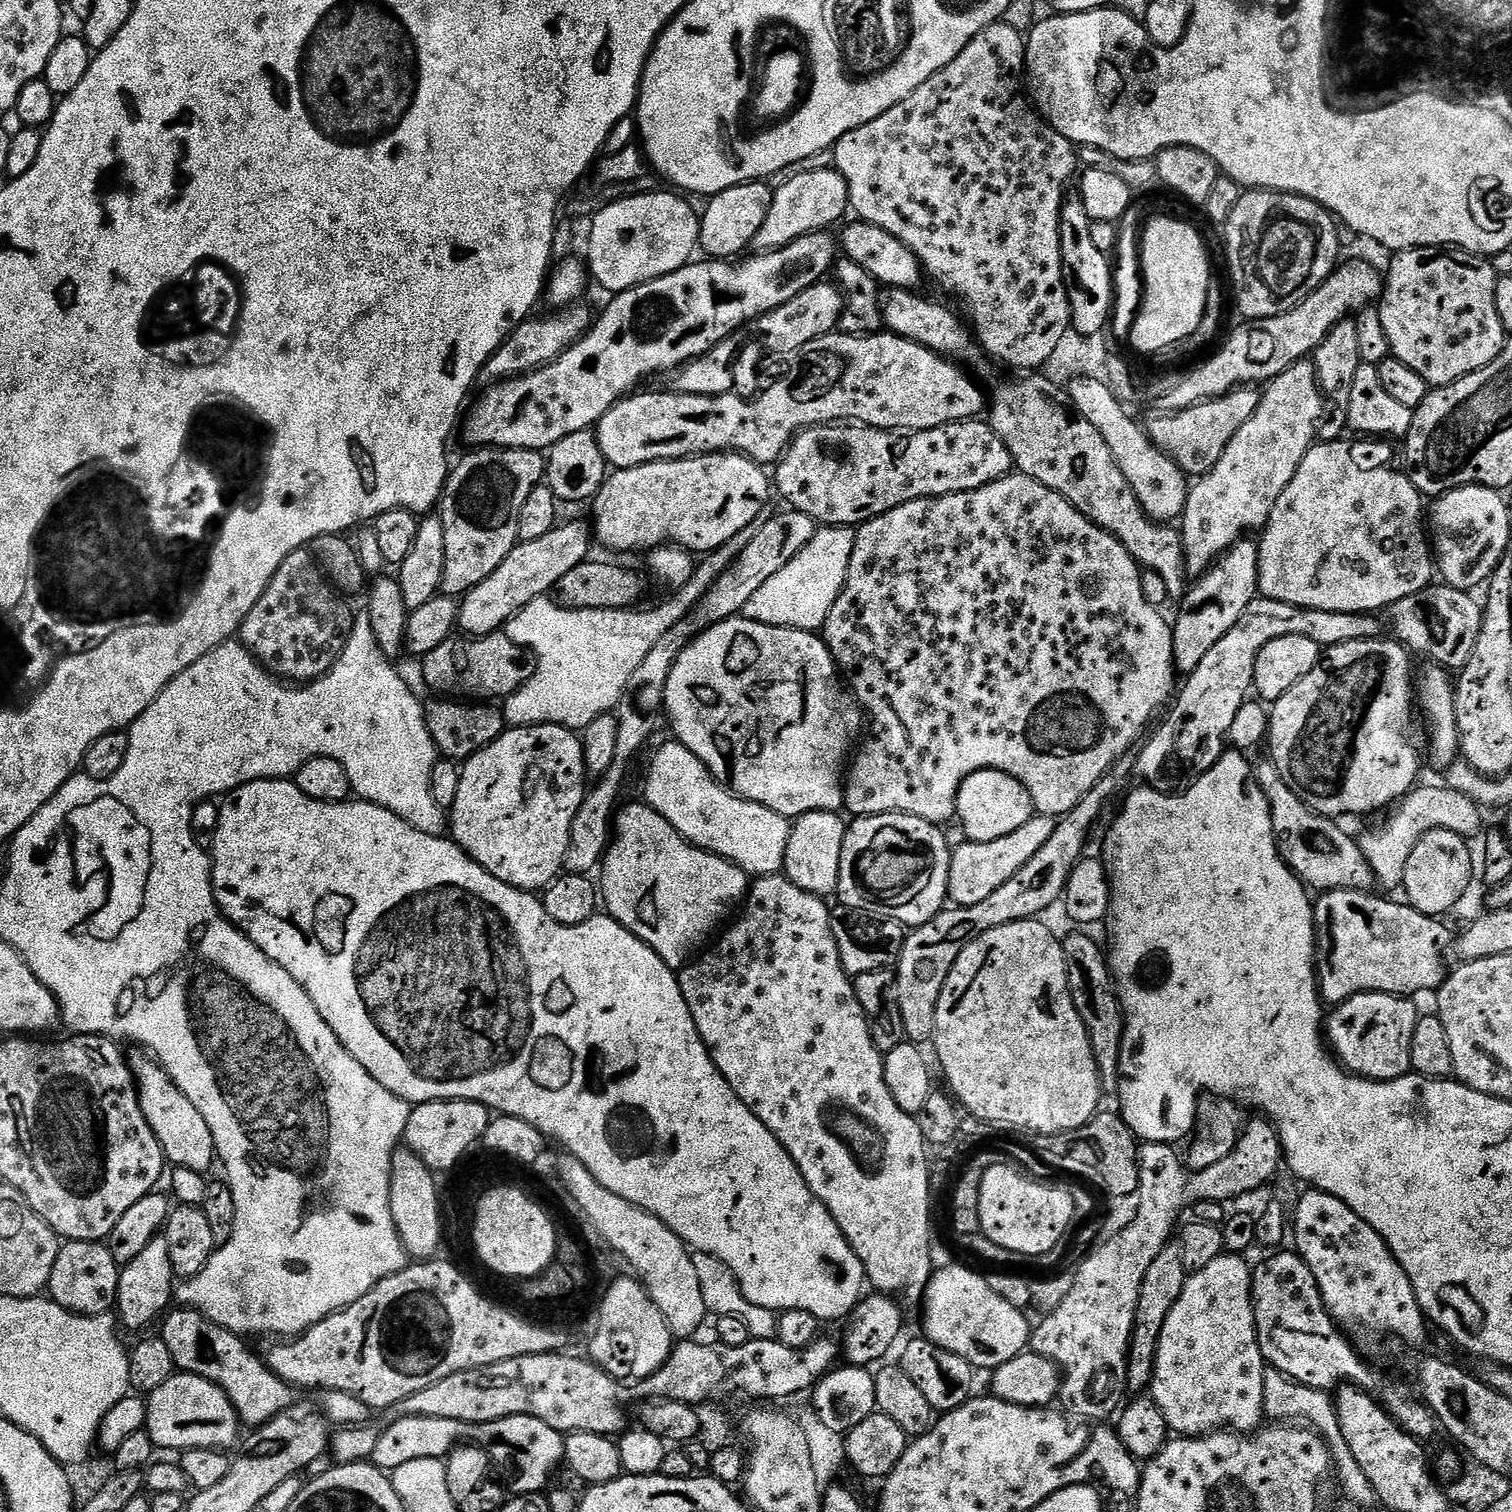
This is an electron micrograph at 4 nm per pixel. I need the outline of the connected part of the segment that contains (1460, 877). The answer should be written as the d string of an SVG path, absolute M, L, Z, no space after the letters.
M1430 830L1414 846L1414 854L1410 854L1410 859L1406 861L1404 871L1404 882L1402 892L1405 892L1407 903L1427 916L1437 918L1447 917L1447 912L1459 902L1464 896L1464 891L1468 888L1468 883L1472 880L1472 852L1468 849L1469 841L1463 836L1454 834L1450 830Z

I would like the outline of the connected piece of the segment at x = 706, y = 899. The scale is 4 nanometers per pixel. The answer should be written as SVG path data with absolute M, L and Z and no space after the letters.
M647 802L639 803L625 803L614 817L614 835L598 876L598 884L602 889L602 904L603 907L604 904L608 907L605 908L607 915L617 920L623 928L630 929L639 940L649 944L658 954L658 958L666 962L668 968L679 970L709 943L708 935L728 915L731 917L737 911L738 905L747 897L750 877L747 871L738 865L691 844Z

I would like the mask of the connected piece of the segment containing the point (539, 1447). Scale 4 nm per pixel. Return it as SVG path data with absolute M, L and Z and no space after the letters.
M403 1416L391 1421L378 1438L371 1463L381 1472L391 1474L398 1466L422 1458L444 1460L453 1449L465 1442L479 1445L488 1452L491 1467L500 1471L503 1483L513 1493L543 1493L548 1483L553 1483L558 1469L565 1463L565 1437L558 1430L546 1426L533 1416L498 1418L489 1424L467 1424L454 1418L430 1418L429 1416Z

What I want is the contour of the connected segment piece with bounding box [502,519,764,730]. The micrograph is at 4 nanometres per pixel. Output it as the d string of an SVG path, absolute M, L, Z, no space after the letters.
M763 519L750 522L750 526L746 526L746 530L742 530L738 534L734 534L734 538L730 538L730 542L707 553L701 559L704 561L701 564L699 561L693 567L690 582L675 589L671 593L672 597L665 604L658 605L657 608L648 608L645 612L619 608L610 610L560 608L555 599L548 596L540 596L534 602L527 604L523 610L514 614L508 621L506 636L511 643L513 640L514 643L521 644L524 648L532 648L533 654L536 655L534 657L536 672L528 679L525 687L519 688L503 701L502 711L505 721L514 728L533 728L535 724L555 722L563 728L575 726L577 729L583 730L586 726L590 726L590 722L594 722L594 718L609 715L619 706L622 694L626 690L626 682L630 682L634 670L638 670L638 666L642 666L646 654L650 654L650 650L654 650L655 644L673 626L678 626L678 622L682 622L682 618L688 616L693 605L705 596L710 590L710 586L731 567L738 558L738 554L742 554L742 550L746 550L746 546L750 546L754 534L758 534L758 530L762 530L763 525Z

